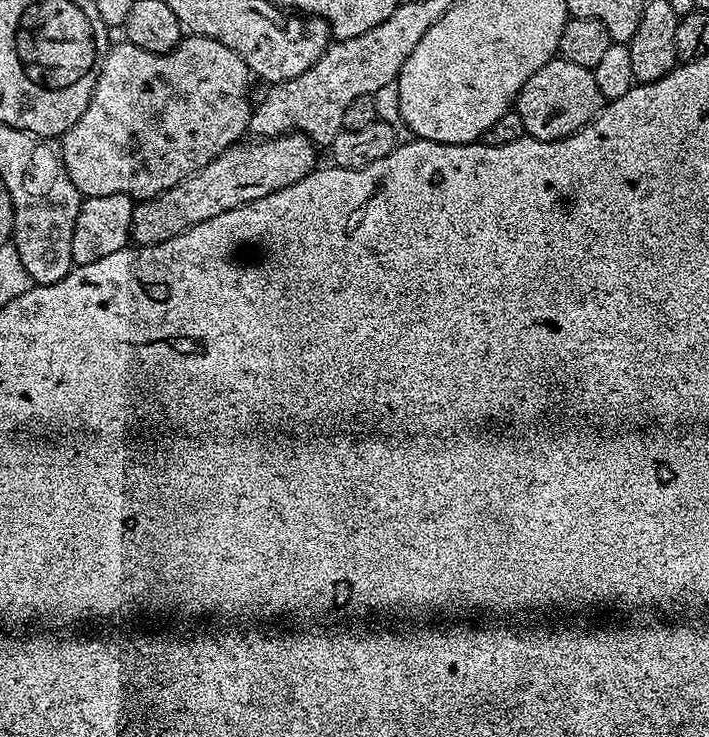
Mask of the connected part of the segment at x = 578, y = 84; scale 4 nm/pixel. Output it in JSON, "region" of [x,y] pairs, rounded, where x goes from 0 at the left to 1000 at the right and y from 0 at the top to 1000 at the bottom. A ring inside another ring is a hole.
{"region":[[[780,79],[764,90],[736,117],[728,130],[725,149],[736,160],[740,180],[755,190],[790,190],[794,185],[807,185],[817,174],[824,174],[841,157],[855,137],[838,111],[835,94],[827,90],[810,90],[810,84]]]}

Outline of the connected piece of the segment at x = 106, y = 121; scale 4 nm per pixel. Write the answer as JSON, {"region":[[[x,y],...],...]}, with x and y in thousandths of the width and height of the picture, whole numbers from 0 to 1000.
{"region":[[[265,46],[255,53],[250,65],[238,71],[200,68],[179,57],[159,58],[147,76],[144,95],[138,100],[138,111],[133,117],[133,128],[127,133],[116,160],[110,160],[110,166],[104,166],[104,171],[99,171],[99,176],[87,186],[87,210],[99,246],[118,269],[148,266],[150,263],[178,263],[185,266],[188,273],[196,274],[213,271],[224,266],[227,261],[240,258],[240,252],[257,247],[272,233],[285,231],[285,225],[291,225],[298,217],[307,214],[307,209],[326,201],[343,186],[339,183],[350,179],[350,167],[358,145],[357,137],[350,137],[350,109],[353,110],[353,99],[347,84],[341,84],[341,79],[336,79],[336,73],[330,73],[330,68],[324,68],[324,62],[313,62],[313,57],[307,57],[302,52]]]}

